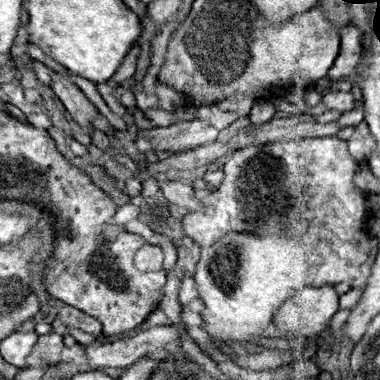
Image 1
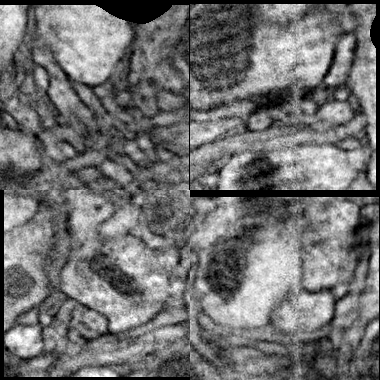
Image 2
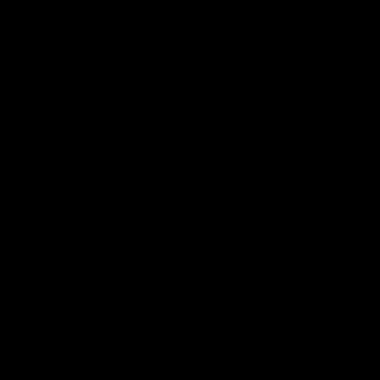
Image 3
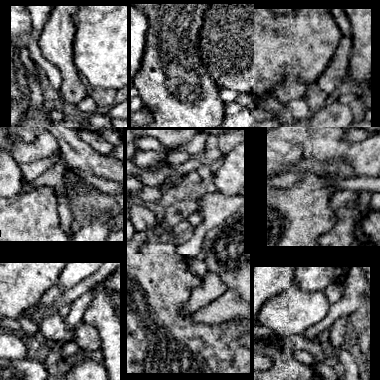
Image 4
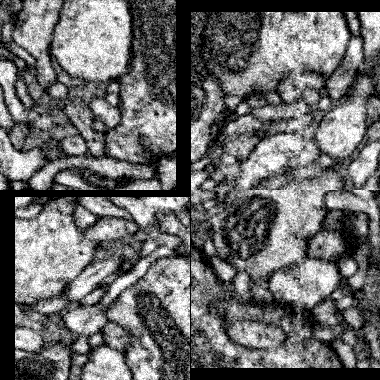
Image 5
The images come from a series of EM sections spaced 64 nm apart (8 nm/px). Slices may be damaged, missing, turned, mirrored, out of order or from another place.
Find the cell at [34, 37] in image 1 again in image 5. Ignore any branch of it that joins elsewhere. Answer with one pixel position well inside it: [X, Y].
[93, 40]

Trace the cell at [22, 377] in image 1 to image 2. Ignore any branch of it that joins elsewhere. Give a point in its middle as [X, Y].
[44, 362]

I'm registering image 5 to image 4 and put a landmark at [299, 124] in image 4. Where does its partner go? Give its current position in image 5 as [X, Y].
[309, 126]

